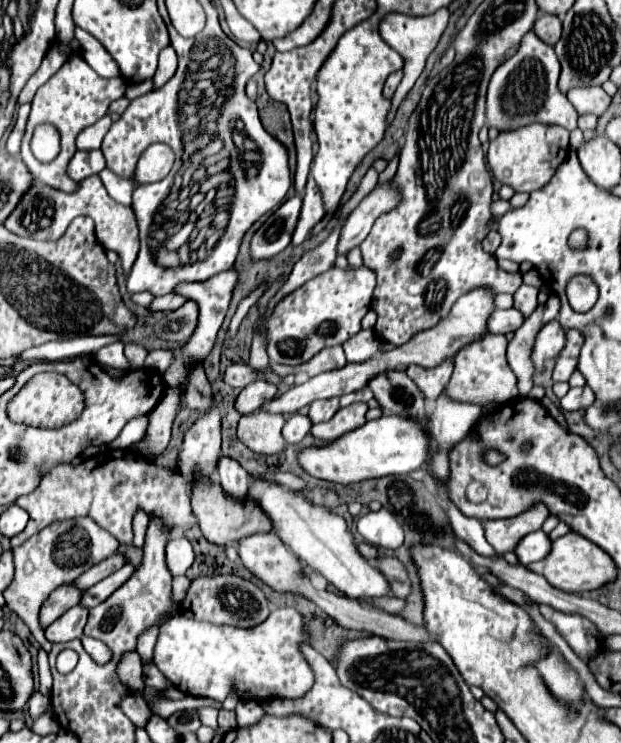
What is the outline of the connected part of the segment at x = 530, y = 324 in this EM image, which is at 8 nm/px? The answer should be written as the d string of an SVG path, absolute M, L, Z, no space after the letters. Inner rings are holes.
M549 296L547 304L537 306L537 310L523 322L523 326L515 332L513 340L507 348L507 360L515 376L519 378L519 394L527 396L533 388L533 366L531 366L531 350L535 342L535 334L541 330L543 324L551 322L559 314L559 298Z

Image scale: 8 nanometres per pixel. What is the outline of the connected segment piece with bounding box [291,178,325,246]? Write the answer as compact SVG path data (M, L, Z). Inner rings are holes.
M309 178L305 192L303 192L303 206L301 206L301 214L299 214L299 222L295 226L293 238L291 238L291 246L299 246L311 232L311 228L319 222L319 218L325 216L325 208L323 208L323 200L321 200L321 192L315 184L313 178Z

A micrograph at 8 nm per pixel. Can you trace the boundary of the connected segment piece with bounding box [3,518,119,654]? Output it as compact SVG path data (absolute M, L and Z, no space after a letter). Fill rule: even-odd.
M71 518L63 522L55 522L43 528L39 534L31 536L27 542L13 550L15 578L11 586L3 592L7 600L7 608L15 612L33 632L39 646L49 654L51 642L47 642L43 628L39 626L37 614L41 604L49 598L49 594L65 582L75 580L79 574L87 572L91 566L99 564L107 556L111 556L119 548L119 542L103 528L99 528L91 518Z

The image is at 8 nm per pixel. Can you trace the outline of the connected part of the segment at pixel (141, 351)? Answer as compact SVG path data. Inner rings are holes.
M129 342L129 344L125 344L125 356L131 360L133 368L141 368L141 364L145 364L147 346L139 344L139 342Z

